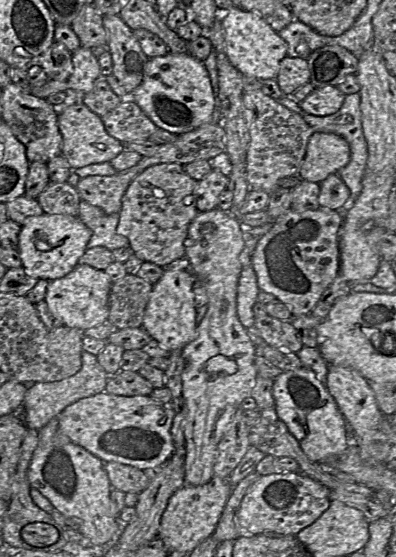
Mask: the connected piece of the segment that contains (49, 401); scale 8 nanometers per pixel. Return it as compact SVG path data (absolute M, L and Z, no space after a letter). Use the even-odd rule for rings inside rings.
M83 350L82 366L75 375L57 382L25 383L27 391L18 414L23 416L23 422L28 429L39 431L67 406L104 392L109 377L98 363L97 356Z

